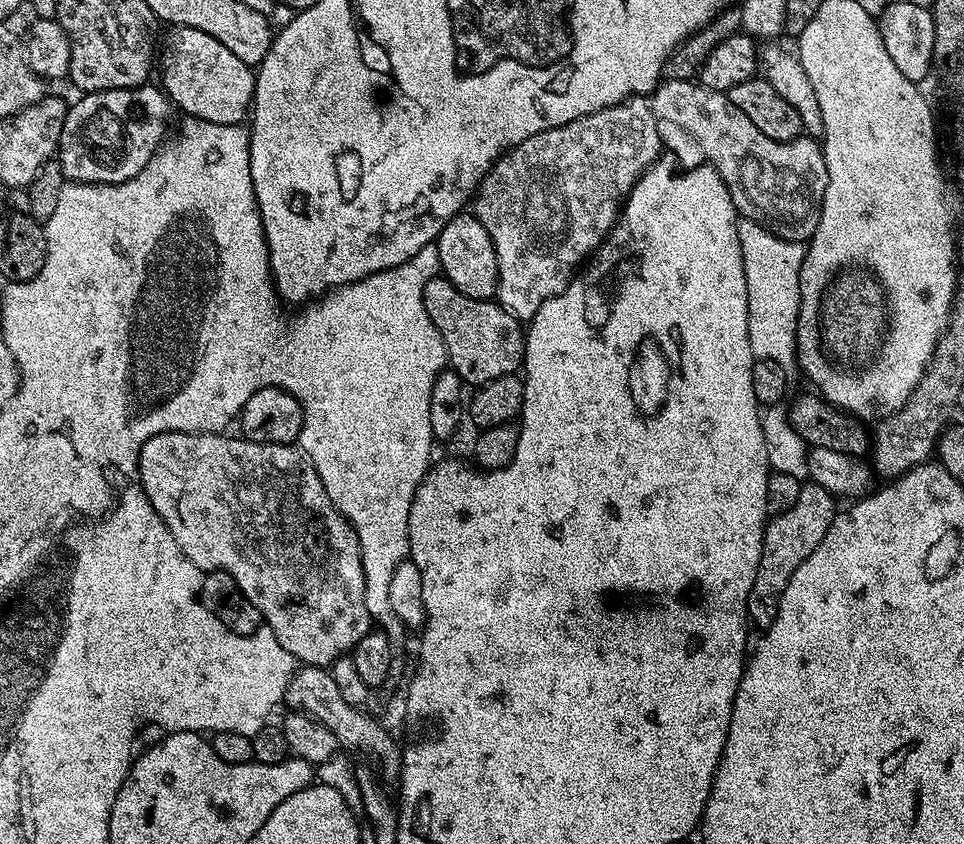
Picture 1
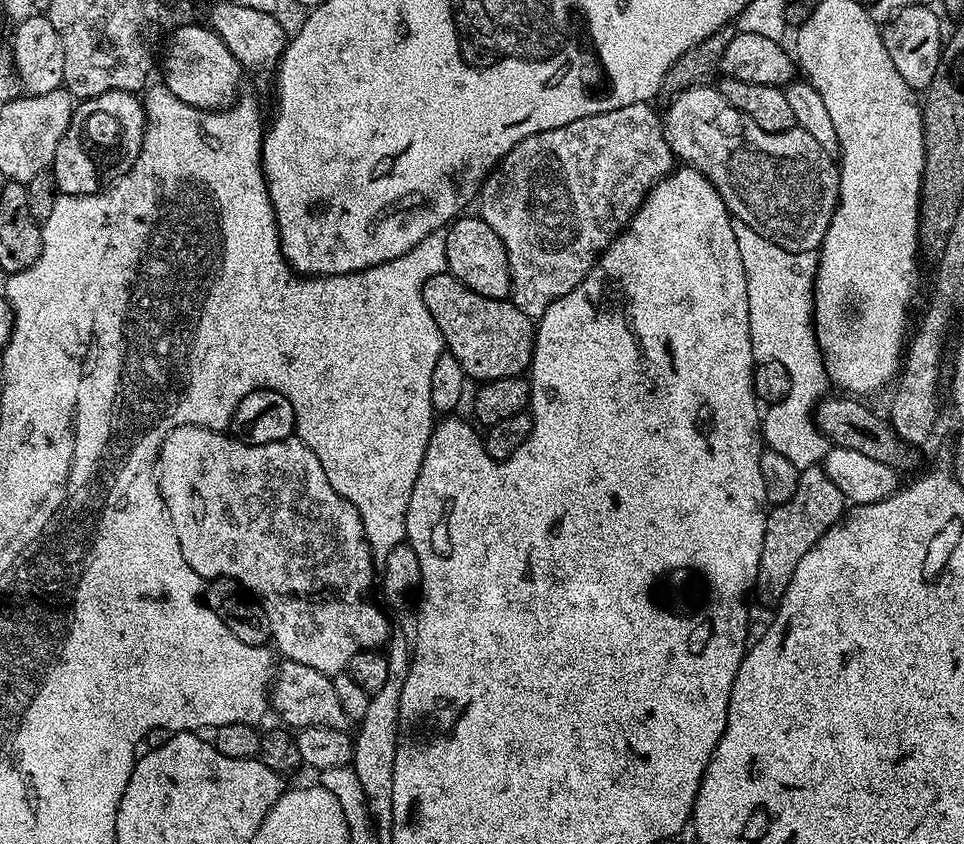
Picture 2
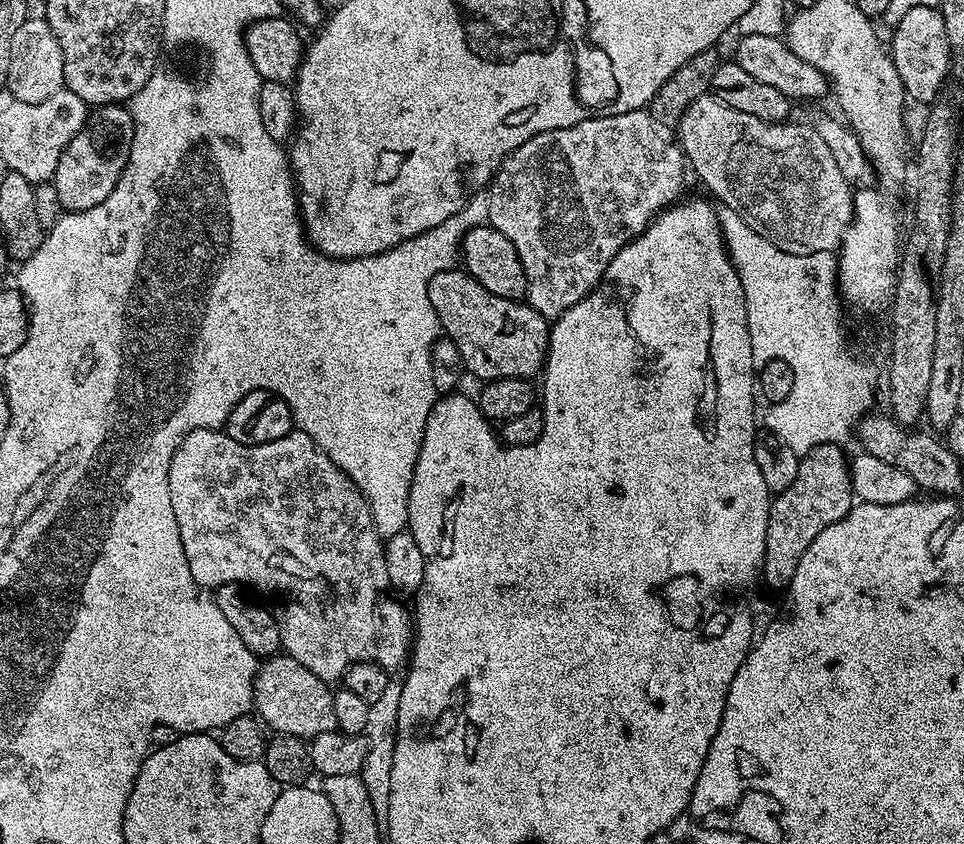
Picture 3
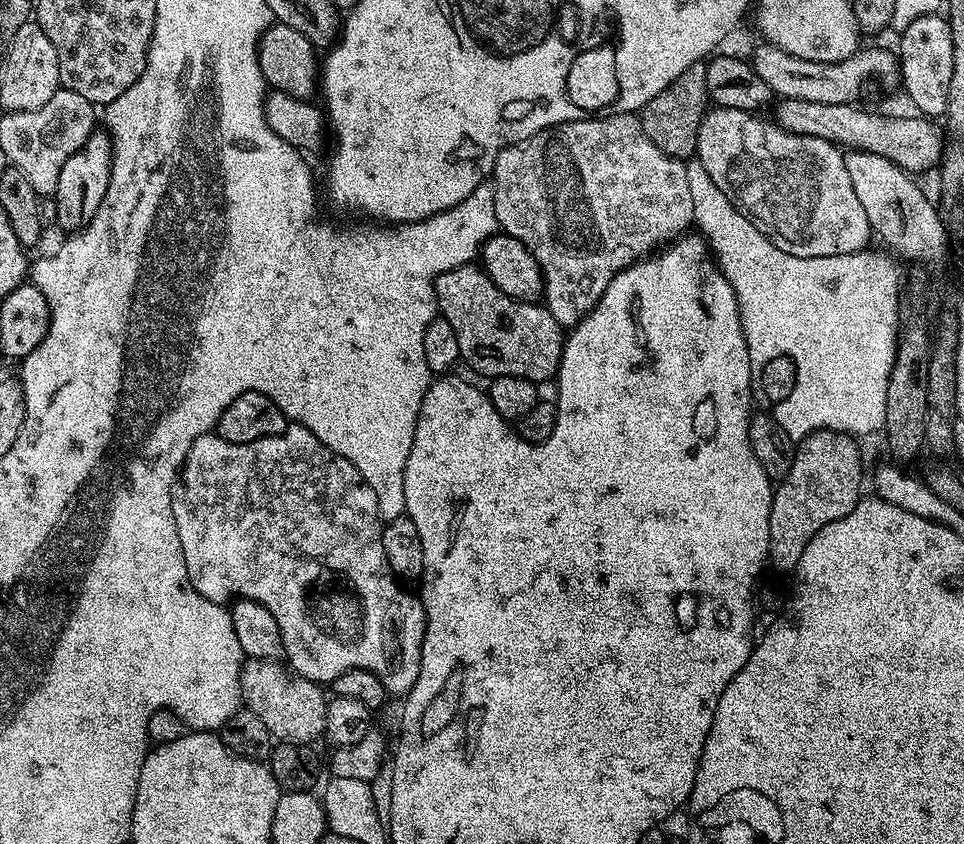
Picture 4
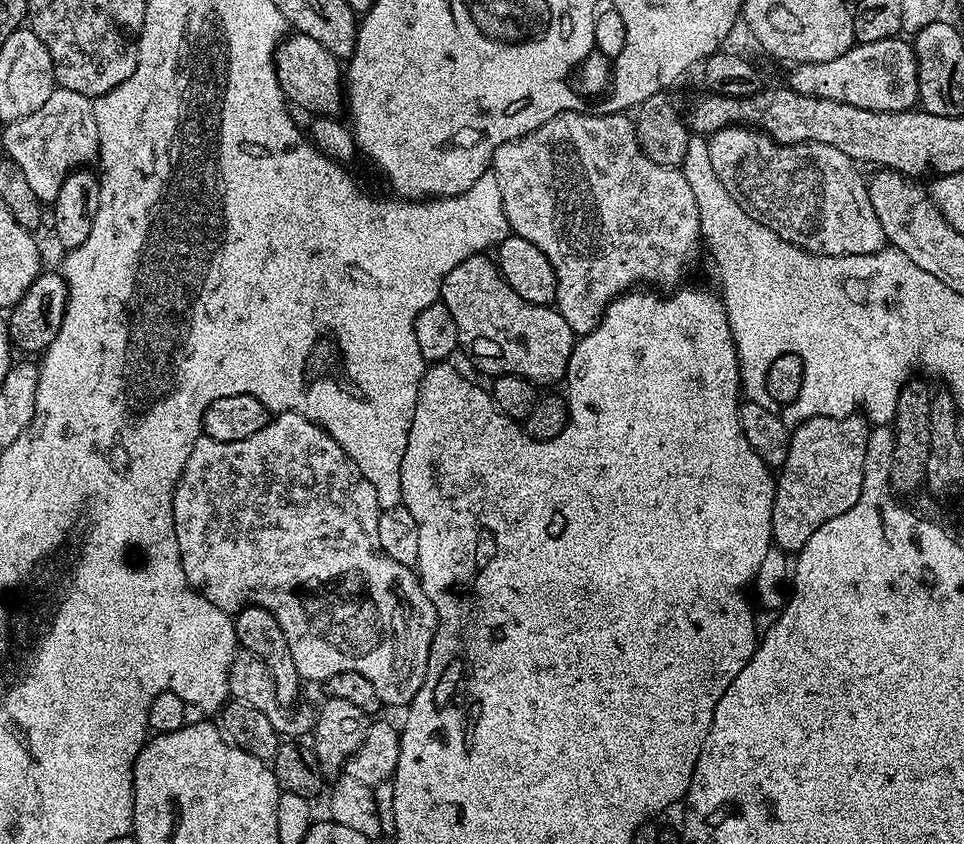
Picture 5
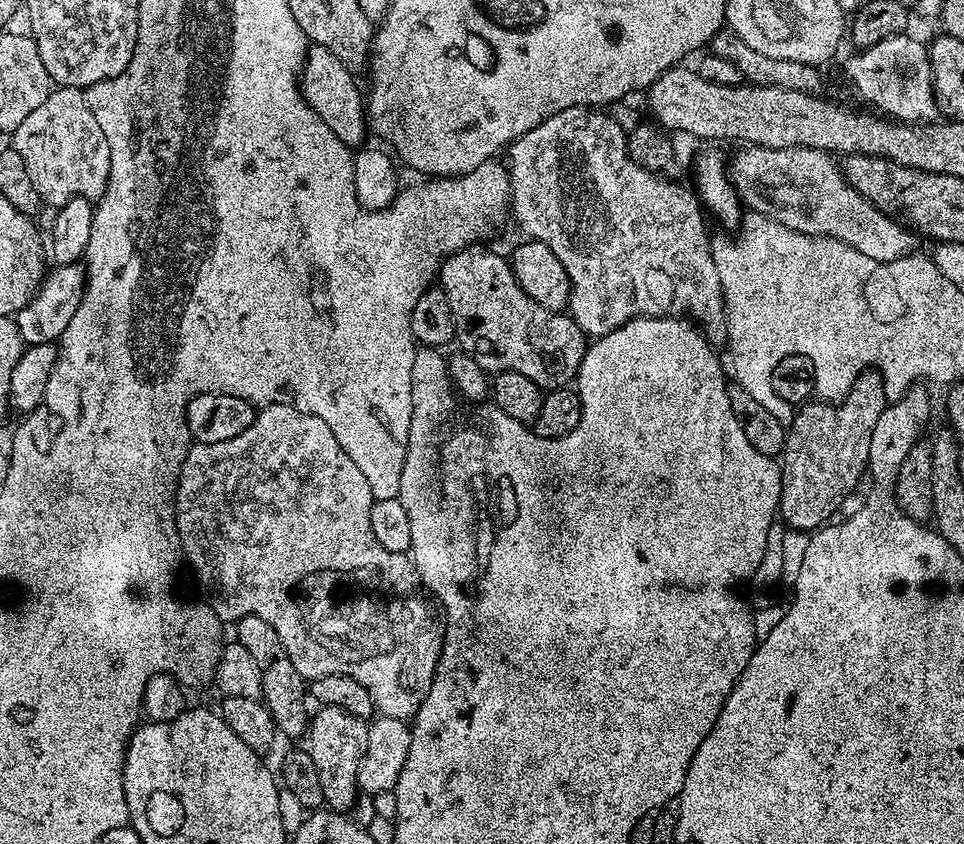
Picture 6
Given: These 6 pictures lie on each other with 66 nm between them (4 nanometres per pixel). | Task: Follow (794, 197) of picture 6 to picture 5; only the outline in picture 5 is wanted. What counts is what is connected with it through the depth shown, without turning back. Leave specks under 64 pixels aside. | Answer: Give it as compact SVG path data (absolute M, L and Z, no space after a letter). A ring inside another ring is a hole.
M743 126L718 130L711 133L707 137L707 141L710 150L710 163L714 166L714 174L718 174L718 182L722 182L722 186L726 186L726 190L732 195L734 202L738 202L738 206L742 206L742 210L746 210L746 214L750 214L750 218L754 218L758 222L762 222L762 226L774 230L774 234L778 234L778 238L782 238L799 248L804 248L808 252L817 252L820 256L872 256L885 247L884 231L878 222L878 214L874 214L874 206L870 206L865 177L860 177L859 170L861 171L861 169L850 157L842 154L842 150L838 150L838 146L822 146L818 142L777 144L771 136L766 135L764 132L757 132L755 128Z

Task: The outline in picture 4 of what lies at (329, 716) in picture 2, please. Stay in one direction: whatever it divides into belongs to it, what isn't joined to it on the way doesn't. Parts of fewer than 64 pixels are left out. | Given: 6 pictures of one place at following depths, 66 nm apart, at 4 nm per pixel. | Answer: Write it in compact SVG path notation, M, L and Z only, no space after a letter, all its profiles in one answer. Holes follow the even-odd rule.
M257 656L245 659L240 668L240 698L247 711L258 714L266 722L266 730L277 741L290 744L311 745L325 735L327 706L329 697L324 696L325 689L298 676L287 667L274 660L263 660Z

